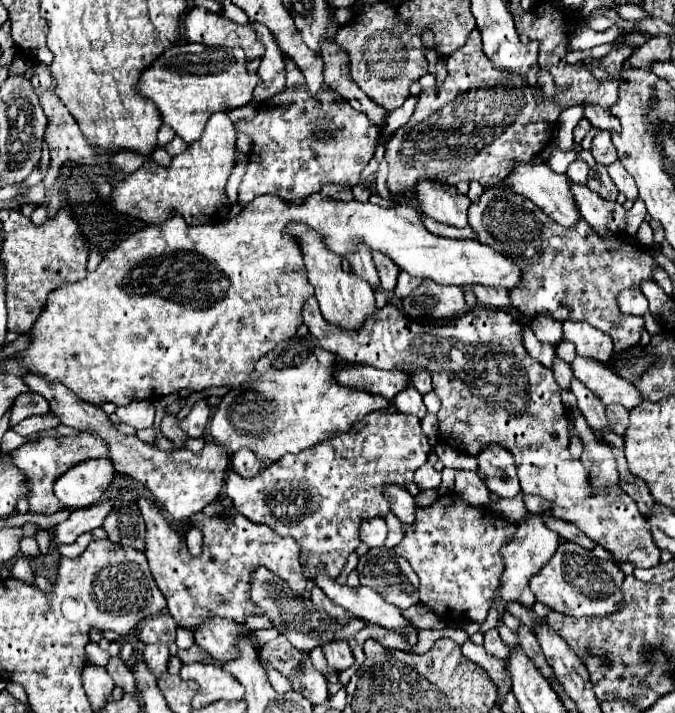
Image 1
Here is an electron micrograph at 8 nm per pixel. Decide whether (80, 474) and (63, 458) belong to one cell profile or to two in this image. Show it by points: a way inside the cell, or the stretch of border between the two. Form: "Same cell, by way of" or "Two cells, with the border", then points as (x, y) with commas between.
Two cells, with the border (64, 508), (64, 505), (54, 494), (54, 482), (72, 466), (80, 462), (105, 457), (111, 459)

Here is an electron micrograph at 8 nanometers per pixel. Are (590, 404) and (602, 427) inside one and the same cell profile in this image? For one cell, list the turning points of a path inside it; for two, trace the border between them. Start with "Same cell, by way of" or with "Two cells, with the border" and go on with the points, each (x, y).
Same cell, by way of (594, 416)

